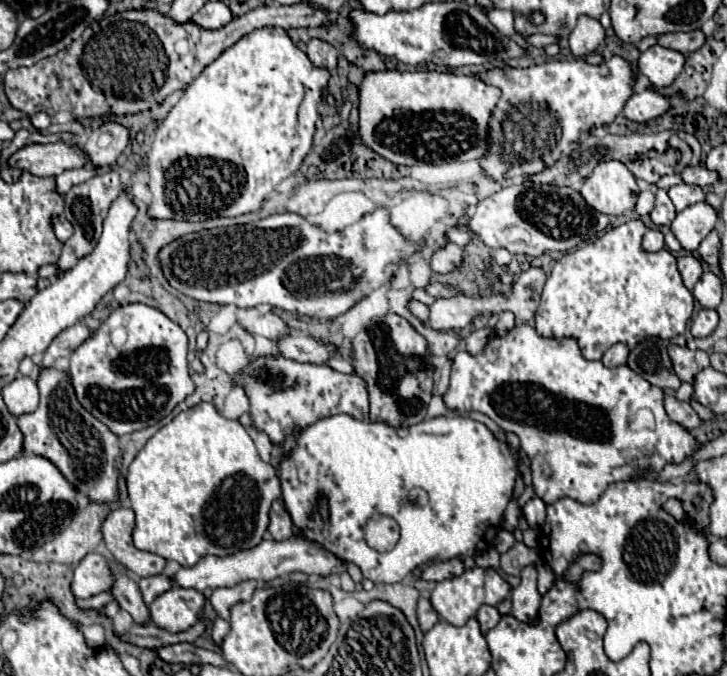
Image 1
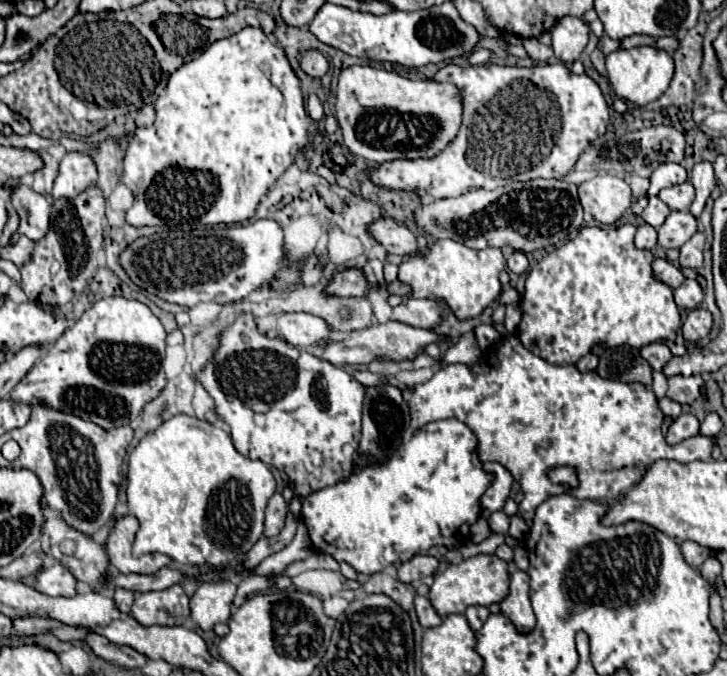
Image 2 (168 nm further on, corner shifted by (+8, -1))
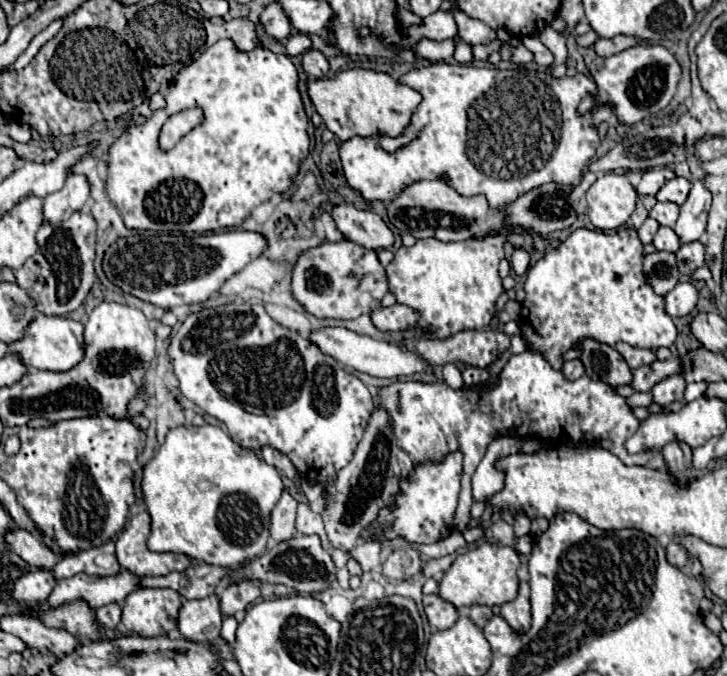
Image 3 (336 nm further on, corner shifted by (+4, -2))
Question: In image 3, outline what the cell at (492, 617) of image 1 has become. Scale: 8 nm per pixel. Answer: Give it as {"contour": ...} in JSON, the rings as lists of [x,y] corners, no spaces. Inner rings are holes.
{"contour":[[[471,606],[471,608],[469,608],[469,618],[471,618],[479,628],[483,628],[491,616],[493,616],[493,612],[491,612],[489,606]]]}

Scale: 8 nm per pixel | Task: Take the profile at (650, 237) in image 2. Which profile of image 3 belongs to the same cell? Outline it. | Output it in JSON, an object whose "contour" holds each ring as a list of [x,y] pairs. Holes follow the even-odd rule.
{"contour":[[[647,218],[647,220],[643,222],[643,226],[637,230],[637,232],[639,232],[639,240],[641,240],[643,244],[651,244],[651,242],[653,242],[653,236],[657,234],[657,228],[659,228],[657,220]]]}

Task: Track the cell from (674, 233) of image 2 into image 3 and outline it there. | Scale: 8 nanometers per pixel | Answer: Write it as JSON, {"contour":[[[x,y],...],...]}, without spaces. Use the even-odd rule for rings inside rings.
{"contour":[[[661,226],[659,232],[653,238],[653,244],[657,250],[665,250],[665,252],[677,252],[681,248],[681,240],[677,240],[677,234],[673,232],[673,228]]]}

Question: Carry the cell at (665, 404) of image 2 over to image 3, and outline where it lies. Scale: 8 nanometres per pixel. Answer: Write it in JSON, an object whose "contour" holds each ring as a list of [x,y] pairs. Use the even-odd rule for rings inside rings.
{"contour":[[[635,392],[633,396],[627,398],[627,404],[635,406],[651,406],[653,404],[653,396],[649,396],[649,392]]]}

